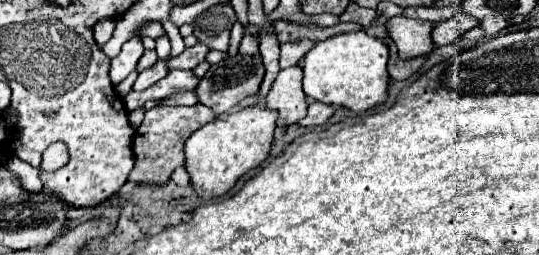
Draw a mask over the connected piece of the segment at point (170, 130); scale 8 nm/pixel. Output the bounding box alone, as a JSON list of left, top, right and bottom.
[129,103,217,185]

